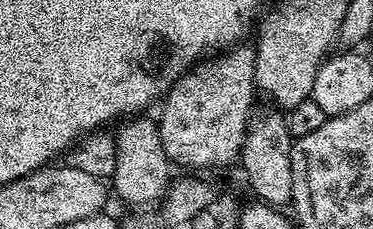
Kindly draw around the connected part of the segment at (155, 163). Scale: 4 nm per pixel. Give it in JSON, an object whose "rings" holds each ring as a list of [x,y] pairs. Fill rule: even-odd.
{"rings":[[[132,116],[123,123],[120,131],[115,131],[116,139],[116,171],[110,179],[111,189],[132,208],[152,208],[167,195],[173,181],[173,167],[166,156],[166,148],[162,148],[160,127],[148,116]]]}

